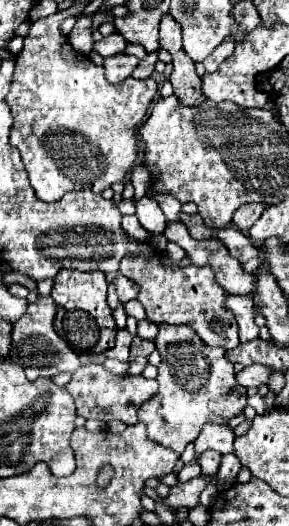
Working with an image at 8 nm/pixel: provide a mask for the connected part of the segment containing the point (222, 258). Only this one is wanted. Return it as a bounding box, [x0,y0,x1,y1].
[165,224,255,296]

